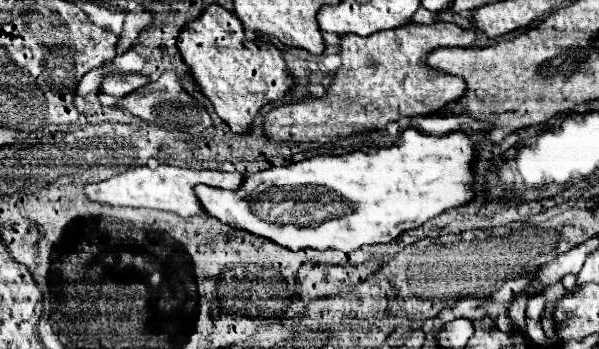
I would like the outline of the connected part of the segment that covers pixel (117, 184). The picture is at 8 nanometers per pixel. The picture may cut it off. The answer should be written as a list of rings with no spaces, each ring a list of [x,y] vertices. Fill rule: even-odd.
[[[160,164],[154,168],[148,166],[134,166],[126,172],[120,172],[108,180],[86,184],[84,192],[92,202],[110,204],[110,206],[136,206],[136,208],[156,208],[156,210],[168,210],[176,212],[184,218],[202,214],[202,206],[198,198],[194,196],[194,184],[208,184],[214,188],[226,188],[236,190],[242,184],[242,174],[238,172],[218,172],[218,170],[192,170],[192,168],[178,168],[170,164]]]

